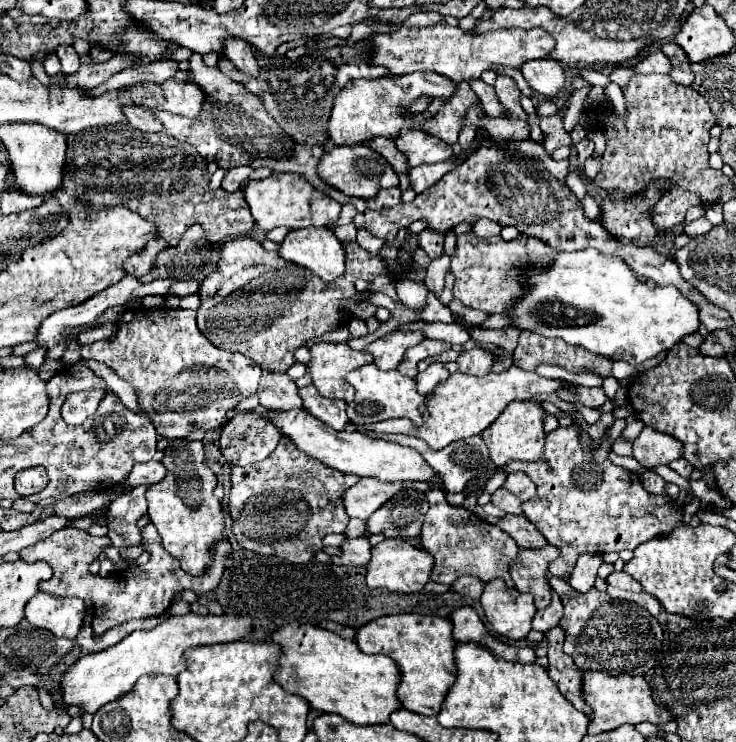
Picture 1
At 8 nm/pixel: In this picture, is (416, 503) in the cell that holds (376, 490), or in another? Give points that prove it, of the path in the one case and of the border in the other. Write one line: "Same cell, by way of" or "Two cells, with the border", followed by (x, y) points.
Two cells, with the border (367, 521), (376, 510), (383, 508), (384, 504), (399, 496), (400, 492), (403, 492), (407, 485)

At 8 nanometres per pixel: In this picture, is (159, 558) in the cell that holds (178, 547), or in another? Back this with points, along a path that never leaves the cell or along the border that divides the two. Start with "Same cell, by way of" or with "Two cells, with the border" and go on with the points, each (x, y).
Two cells, with the border (157, 528), (158, 534), (161, 538), (162, 546), (174, 558), (176, 558), (176, 560), (178, 560), (180, 566), (187, 573), (190, 573)

